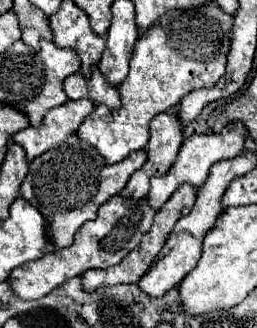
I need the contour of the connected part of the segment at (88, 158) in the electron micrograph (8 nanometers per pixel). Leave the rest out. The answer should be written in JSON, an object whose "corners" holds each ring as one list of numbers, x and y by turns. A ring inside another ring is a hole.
{"corners":[[76,134,68,136,58,148,38,156,22,182,20,194,34,208,42,212,48,222,48,238,56,248,66,248,74,240,74,232,88,220,94,220,98,208,118,194,130,176,146,162,146,152,132,152,126,160,108,166,90,144,78,140]]}

